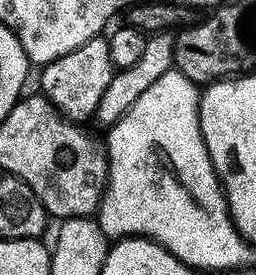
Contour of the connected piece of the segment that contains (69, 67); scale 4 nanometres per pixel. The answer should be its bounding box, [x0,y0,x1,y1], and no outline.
[40,37,115,125]

